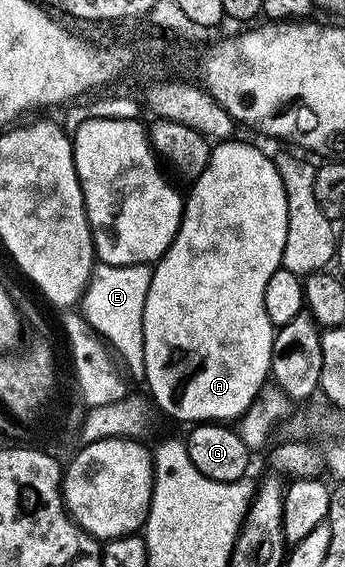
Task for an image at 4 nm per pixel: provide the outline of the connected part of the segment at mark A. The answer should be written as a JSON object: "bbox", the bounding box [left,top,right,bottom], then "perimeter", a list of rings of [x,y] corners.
{"bbox":[143,138,288,422],"perimeter":[[[231,138],[215,143],[210,150],[208,158],[208,166],[199,174],[189,185],[190,193],[187,191],[184,196],[182,206],[182,221],[178,227],[176,238],[172,242],[172,246],[168,246],[168,250],[153,265],[151,274],[151,284],[148,286],[147,300],[144,302],[143,312],[143,334],[144,334],[144,366],[146,374],[144,379],[145,386],[150,387],[150,396],[158,403],[158,408],[162,412],[167,412],[170,416],[175,416],[178,420],[190,420],[189,422],[237,422],[242,419],[242,415],[252,406],[252,402],[262,393],[262,389],[267,387],[268,377],[270,376],[270,363],[272,362],[272,342],[274,341],[274,333],[276,325],[268,318],[268,310],[264,310],[264,289],[268,287],[268,278],[272,278],[272,274],[276,274],[276,270],[282,267],[282,251],[284,250],[285,238],[288,236],[288,199],[285,198],[284,185],[281,182],[280,172],[275,164],[273,155],[265,156],[260,149],[254,144],[249,144],[246,140],[238,140],[239,138]]]}

